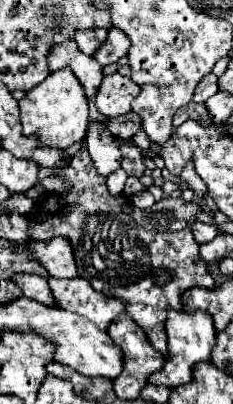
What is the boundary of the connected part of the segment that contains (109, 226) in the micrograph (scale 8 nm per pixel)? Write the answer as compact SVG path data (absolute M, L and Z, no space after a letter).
M77 151L67 167L57 171L65 177L73 191L59 197L41 197L35 203L35 213L29 217L29 237L45 241L51 237L67 237L73 245L79 275L85 277L93 289L107 297L117 297L125 303L127 315L145 329L153 347L169 355L165 321L167 311L183 311L181 295L193 287L213 289L215 281L205 263L199 259L199 243L193 239L189 227L175 233L151 235L141 231L121 205L131 199L123 193L109 195L105 179L101 179L89 159L87 151Z

